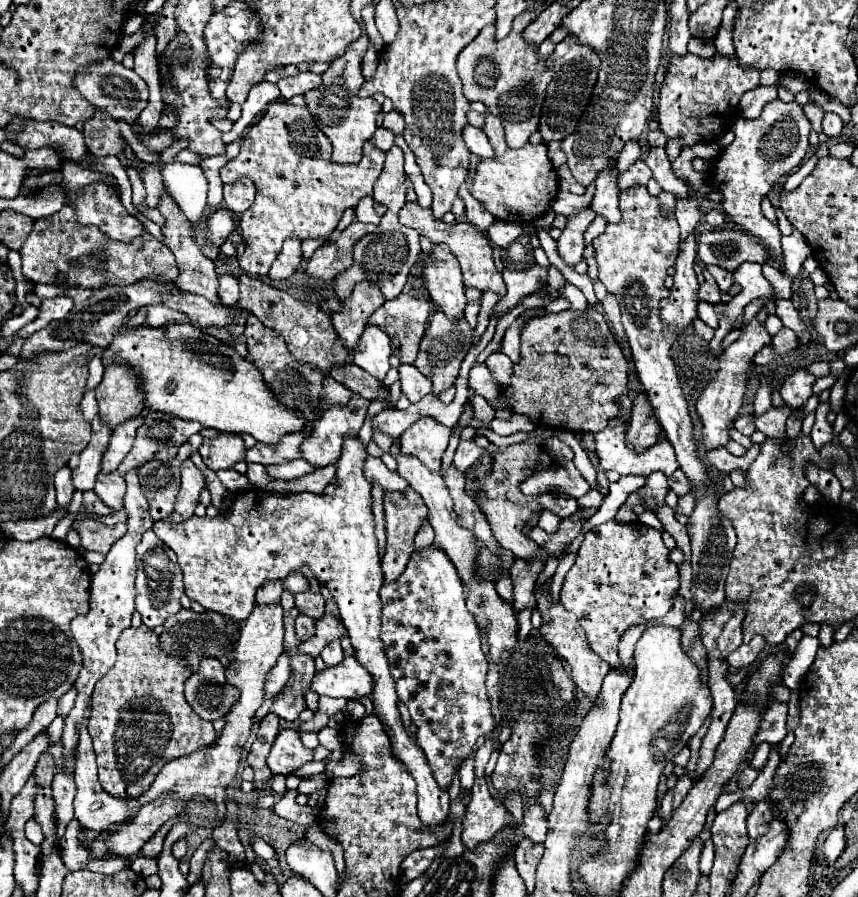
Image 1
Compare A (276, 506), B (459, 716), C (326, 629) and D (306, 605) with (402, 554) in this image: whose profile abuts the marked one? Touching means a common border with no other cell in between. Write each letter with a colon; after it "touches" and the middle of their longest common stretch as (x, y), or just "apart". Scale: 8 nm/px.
A: touches (382, 571)
B: touches (401, 572)
C: apart
D: apart

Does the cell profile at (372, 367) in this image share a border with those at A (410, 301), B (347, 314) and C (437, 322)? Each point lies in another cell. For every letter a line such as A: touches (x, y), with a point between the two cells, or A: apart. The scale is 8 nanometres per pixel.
A: touches (385, 333)
B: touches (359, 337)
C: apart

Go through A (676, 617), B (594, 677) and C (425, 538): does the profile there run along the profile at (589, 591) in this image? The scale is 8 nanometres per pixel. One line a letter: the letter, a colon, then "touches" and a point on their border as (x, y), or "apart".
A: touches (669, 610)
B: touches (585, 635)
C: apart

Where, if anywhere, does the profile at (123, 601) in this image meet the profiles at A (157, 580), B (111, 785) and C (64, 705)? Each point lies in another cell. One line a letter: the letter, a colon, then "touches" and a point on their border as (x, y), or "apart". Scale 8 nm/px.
A: touches (135, 573)
B: touches (113, 662)
C: touches (74, 701)

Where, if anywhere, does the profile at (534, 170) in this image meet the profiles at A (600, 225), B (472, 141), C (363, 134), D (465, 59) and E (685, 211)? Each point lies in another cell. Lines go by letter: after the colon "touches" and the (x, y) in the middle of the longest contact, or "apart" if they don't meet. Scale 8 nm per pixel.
A: apart
B: touches (491, 146)
C: apart
D: touches (505, 132)
E: apart

